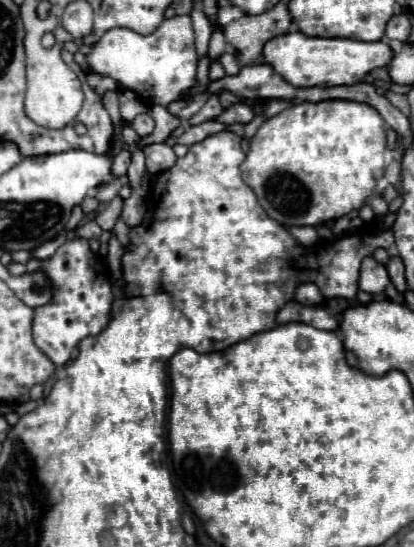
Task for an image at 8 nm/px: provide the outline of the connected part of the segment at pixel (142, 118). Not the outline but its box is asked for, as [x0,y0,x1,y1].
[133,113,155,137]

